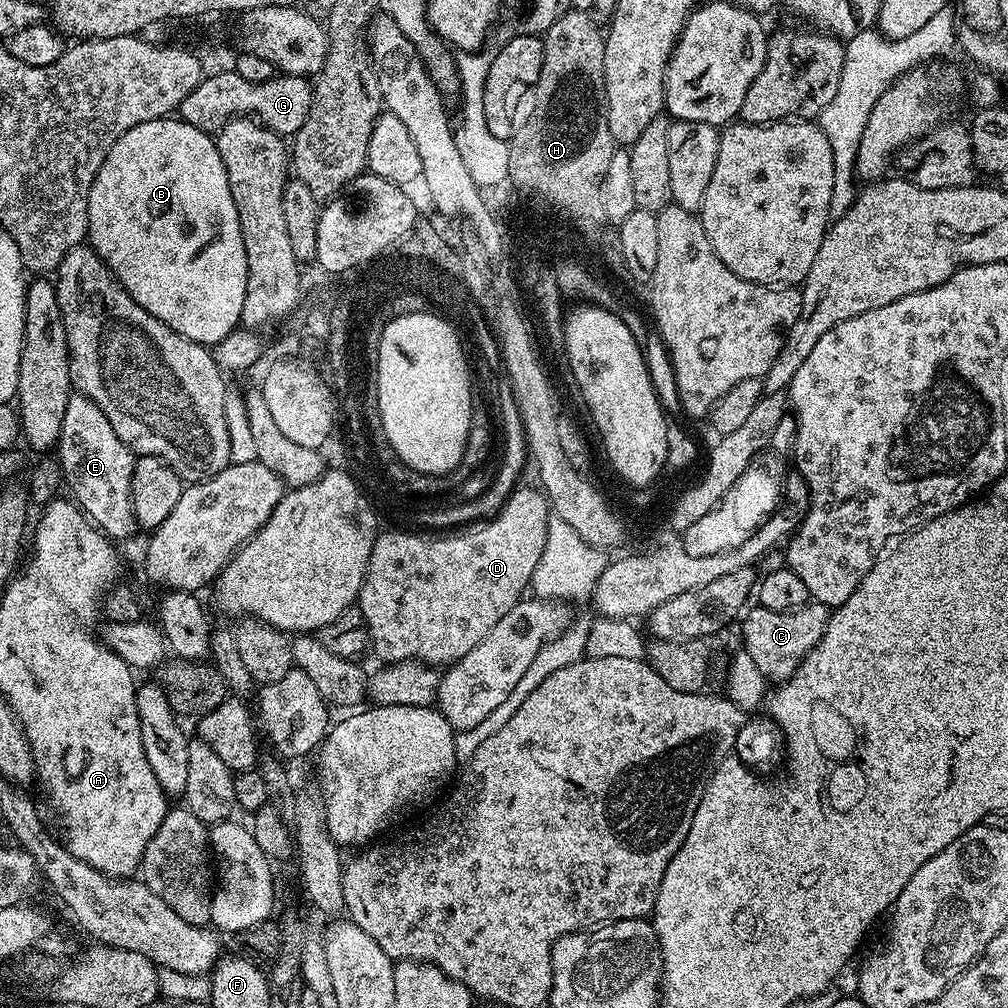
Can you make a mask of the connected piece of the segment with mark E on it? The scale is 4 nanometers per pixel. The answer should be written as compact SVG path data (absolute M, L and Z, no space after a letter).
M74 394L66 402L58 445L58 463L63 483L68 484L71 499L81 512L113 541L128 540L138 532L136 515L132 509L132 479L136 456L131 448L114 434L114 426L106 422L106 414L89 396Z

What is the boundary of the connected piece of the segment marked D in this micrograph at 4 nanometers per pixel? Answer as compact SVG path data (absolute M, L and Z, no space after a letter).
M516 486L499 512L491 519L477 520L475 523L470 523L459 530L449 531L441 539L425 540L413 535L386 536L383 532L380 532L372 547L366 578L362 582L362 590L358 601L360 613L364 623L368 626L371 651L373 653L376 651L381 656L381 661L389 664L399 664L401 660L418 660L422 664L433 666L441 666L440 664L451 666L466 654L470 654L470 650L474 650L474 646L478 646L478 642L482 642L482 638L486 638L486 634L490 634L490 630L494 630L494 626L498 626L499 620L506 618L506 614L510 614L510 610L514 610L516 603L529 591L534 566L538 566L538 558L542 558L542 550L546 546L549 515L548 497L544 495L539 487L522 488L522 486Z

